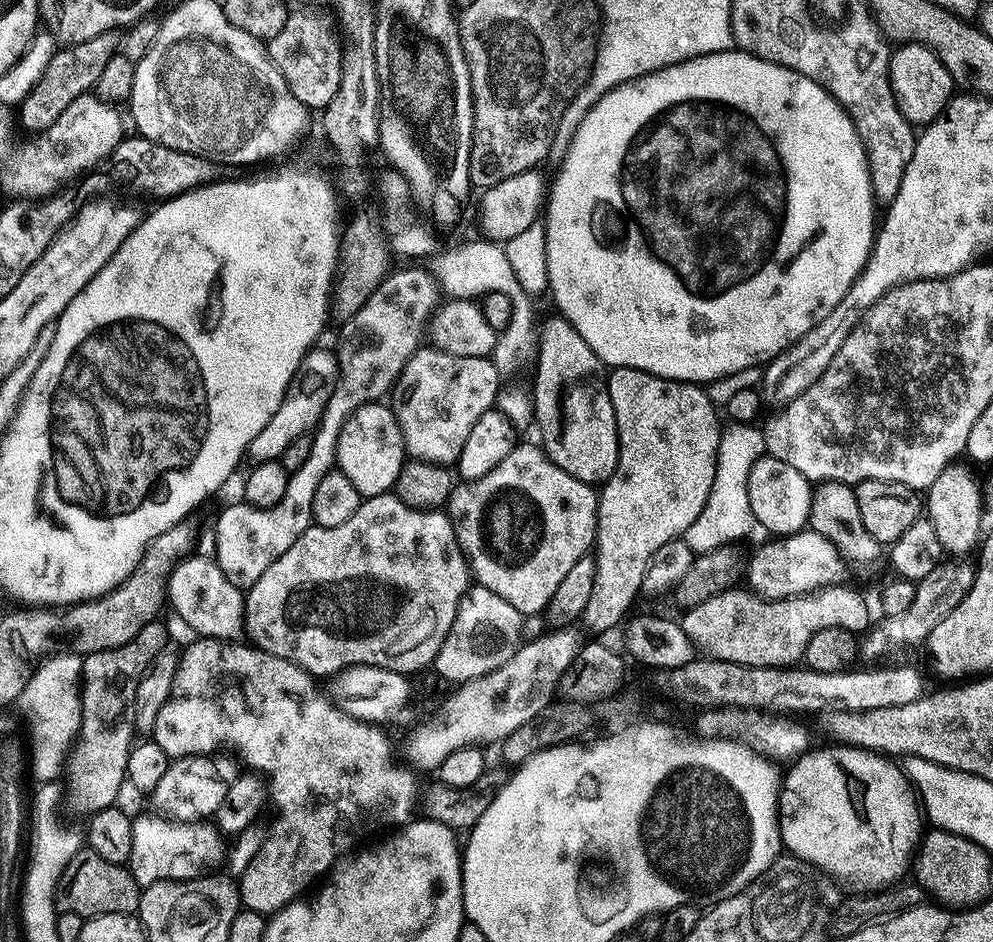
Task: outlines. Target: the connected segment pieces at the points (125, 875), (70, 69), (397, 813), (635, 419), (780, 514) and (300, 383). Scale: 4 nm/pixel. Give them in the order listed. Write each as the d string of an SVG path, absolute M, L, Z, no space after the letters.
M81 850L68 860L56 890L56 907L85 918L102 914L132 914L140 907L141 887L125 865L106 862L91 850Z
M109 34L98 39L91 39L89 42L75 44L66 60L55 59L39 82L35 84L34 90L18 106L19 124L21 122L24 129L34 132L32 134L41 134L58 120L70 103L78 97L87 95L95 87L109 58L112 57L114 53L112 46L116 38L115 35Z
M196 638L193 641L180 655L170 698L162 710L158 710L150 736L170 758L207 757L215 748L237 748L252 769L262 772L272 782L276 813L267 825L266 834L274 834L274 826L278 826L276 820L282 820L284 816L286 824L304 824L302 830L306 842L314 834L314 840L318 841L312 848L316 860L308 860L310 856L306 856L306 860L253 860L238 878L241 905L250 912L273 914L293 900L301 899L307 893L304 891L324 876L320 868L326 874L333 871L328 860L331 857L334 816L332 812L316 808L317 804L338 814L363 815L372 822L379 819L382 830L396 830L413 819L417 773L411 767L399 768L396 765L392 757L392 744L383 727L355 720L343 712L325 693L324 697L318 689L312 688L313 677L296 664L244 642L211 638Z
M633 368L611 369L606 379L610 402L616 411L620 457L614 474L599 489L596 505L596 574L594 590L582 617L596 632L610 631L627 612L636 595L641 595L648 563L654 554L658 554L658 546L666 546L666 542L683 537L694 518L702 514L702 506L706 506L706 498L710 498L710 486L714 486L722 431L722 423L716 417L718 408L699 384L663 380Z
M765 454L754 462L750 470L748 493L753 521L760 524L773 537L793 536L796 532L805 531L812 505L813 485L805 476L798 474L794 466L786 466L778 458Z
M319 348L305 357L295 380L282 398L282 406L274 410L274 418L270 418L270 422L266 422L263 430L254 437L254 442L250 442L246 456L249 461L252 459L253 465L279 460L286 446L290 446L290 442L315 432L316 425L324 417L326 406L336 389L336 382L340 379L340 365L333 353L331 356L326 349Z

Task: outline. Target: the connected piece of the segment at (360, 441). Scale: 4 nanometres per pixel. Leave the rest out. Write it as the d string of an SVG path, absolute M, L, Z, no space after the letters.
M384 402L363 404L348 417L348 421L344 424L338 436L335 467L342 474L346 474L346 478L350 478L350 482L354 482L354 490L358 490L361 497L364 498L391 493L395 489L396 480L406 463L404 435L400 433L395 411L389 405L387 408L386 405L387 403Z

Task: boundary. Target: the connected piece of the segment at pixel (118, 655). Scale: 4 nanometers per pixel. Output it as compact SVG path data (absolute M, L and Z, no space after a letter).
M159 619L152 620L142 626L142 630L138 630L130 642L83 657L84 669L80 672L80 734L74 746L76 754L72 758L72 784L88 810L113 807L119 801L116 799L120 796L120 787L125 787L128 774L126 761L134 743L134 728L131 723L124 724L124 715L133 711L138 682L142 682L156 655L169 643L168 632L160 623Z

